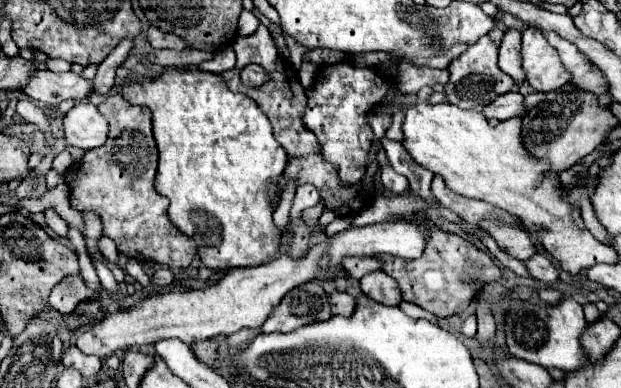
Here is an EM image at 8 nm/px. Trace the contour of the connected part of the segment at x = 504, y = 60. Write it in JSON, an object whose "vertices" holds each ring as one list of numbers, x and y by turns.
{"vertices":[[510,29,504,33,502,45,500,45,500,59,498,65,504,73,508,73,518,85,526,81,526,73,522,69,522,57,520,57,520,31]]}

